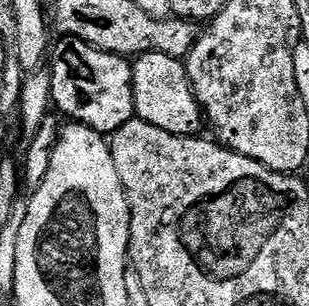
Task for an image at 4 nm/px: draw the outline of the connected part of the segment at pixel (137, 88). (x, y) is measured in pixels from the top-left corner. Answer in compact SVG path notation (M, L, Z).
M142 53L135 58L132 66L132 90L134 91L135 116L146 123L154 123L154 127L162 127L162 131L170 131L174 135L191 137L201 132L202 114L200 105L192 90L185 62L179 57L162 55L161 53Z

